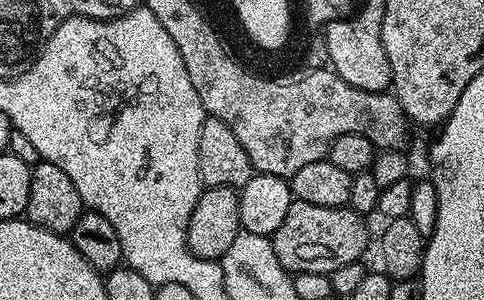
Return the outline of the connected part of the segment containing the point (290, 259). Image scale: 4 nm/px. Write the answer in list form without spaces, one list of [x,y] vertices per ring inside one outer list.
[[[294,200],[287,207],[287,215],[271,238],[278,263],[290,274],[327,273],[332,275],[339,267],[364,258],[369,245],[366,218],[348,207],[318,207],[315,203]]]

